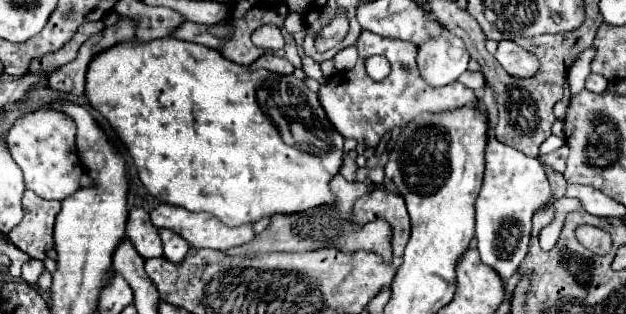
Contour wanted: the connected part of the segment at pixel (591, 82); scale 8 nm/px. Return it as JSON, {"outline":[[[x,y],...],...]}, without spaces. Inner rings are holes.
{"outline":[[[591,73],[587,77],[587,81],[585,81],[585,87],[589,91],[593,91],[593,93],[603,93],[607,89],[607,85],[609,85],[609,81],[605,77],[601,77],[601,75],[595,75],[595,73]]]}

